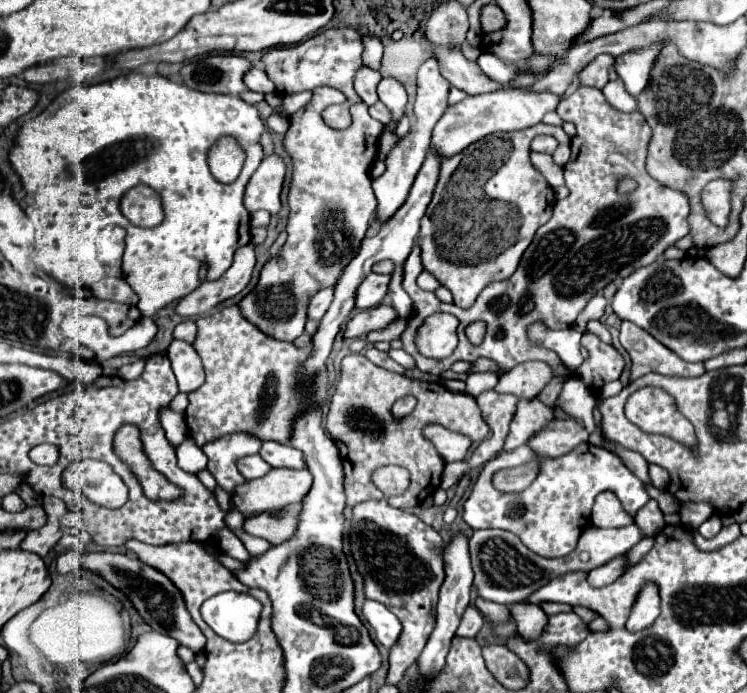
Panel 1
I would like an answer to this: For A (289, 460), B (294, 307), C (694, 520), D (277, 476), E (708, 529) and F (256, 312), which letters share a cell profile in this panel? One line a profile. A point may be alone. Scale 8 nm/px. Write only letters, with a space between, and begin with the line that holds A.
A
B F
C
D
E

